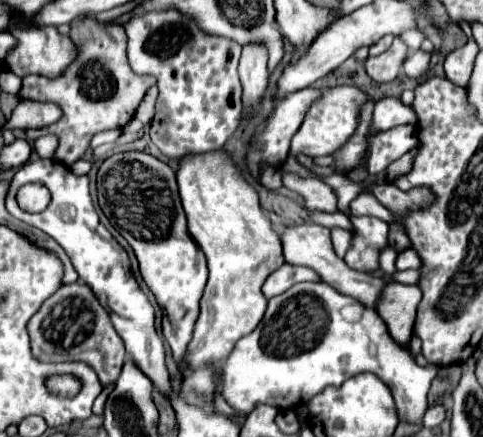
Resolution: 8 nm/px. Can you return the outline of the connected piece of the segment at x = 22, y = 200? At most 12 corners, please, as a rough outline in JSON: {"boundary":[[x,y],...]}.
{"boundary":[[41,183],[26,184],[17,203],[27,213],[41,213],[51,193]]}

